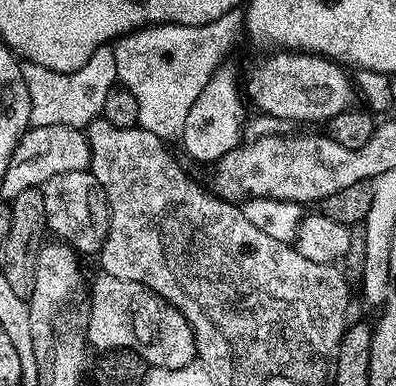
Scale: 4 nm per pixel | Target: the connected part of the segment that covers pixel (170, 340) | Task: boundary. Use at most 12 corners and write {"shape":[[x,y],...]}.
{"shape":[[97,273],[88,340],[149,367],[197,361],[196,333],[161,294]]}

